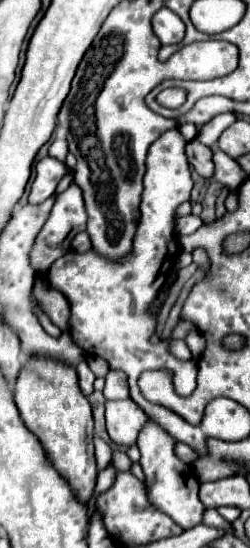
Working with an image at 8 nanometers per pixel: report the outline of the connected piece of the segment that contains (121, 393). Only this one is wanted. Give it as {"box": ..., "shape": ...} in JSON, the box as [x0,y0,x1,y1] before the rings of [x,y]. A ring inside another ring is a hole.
{"box":[105,370,129,400],"shape":[[[109,370],[107,378],[105,378],[105,398],[107,400],[125,400],[129,398],[129,386],[127,386],[127,378],[125,372],[121,370]]]}

